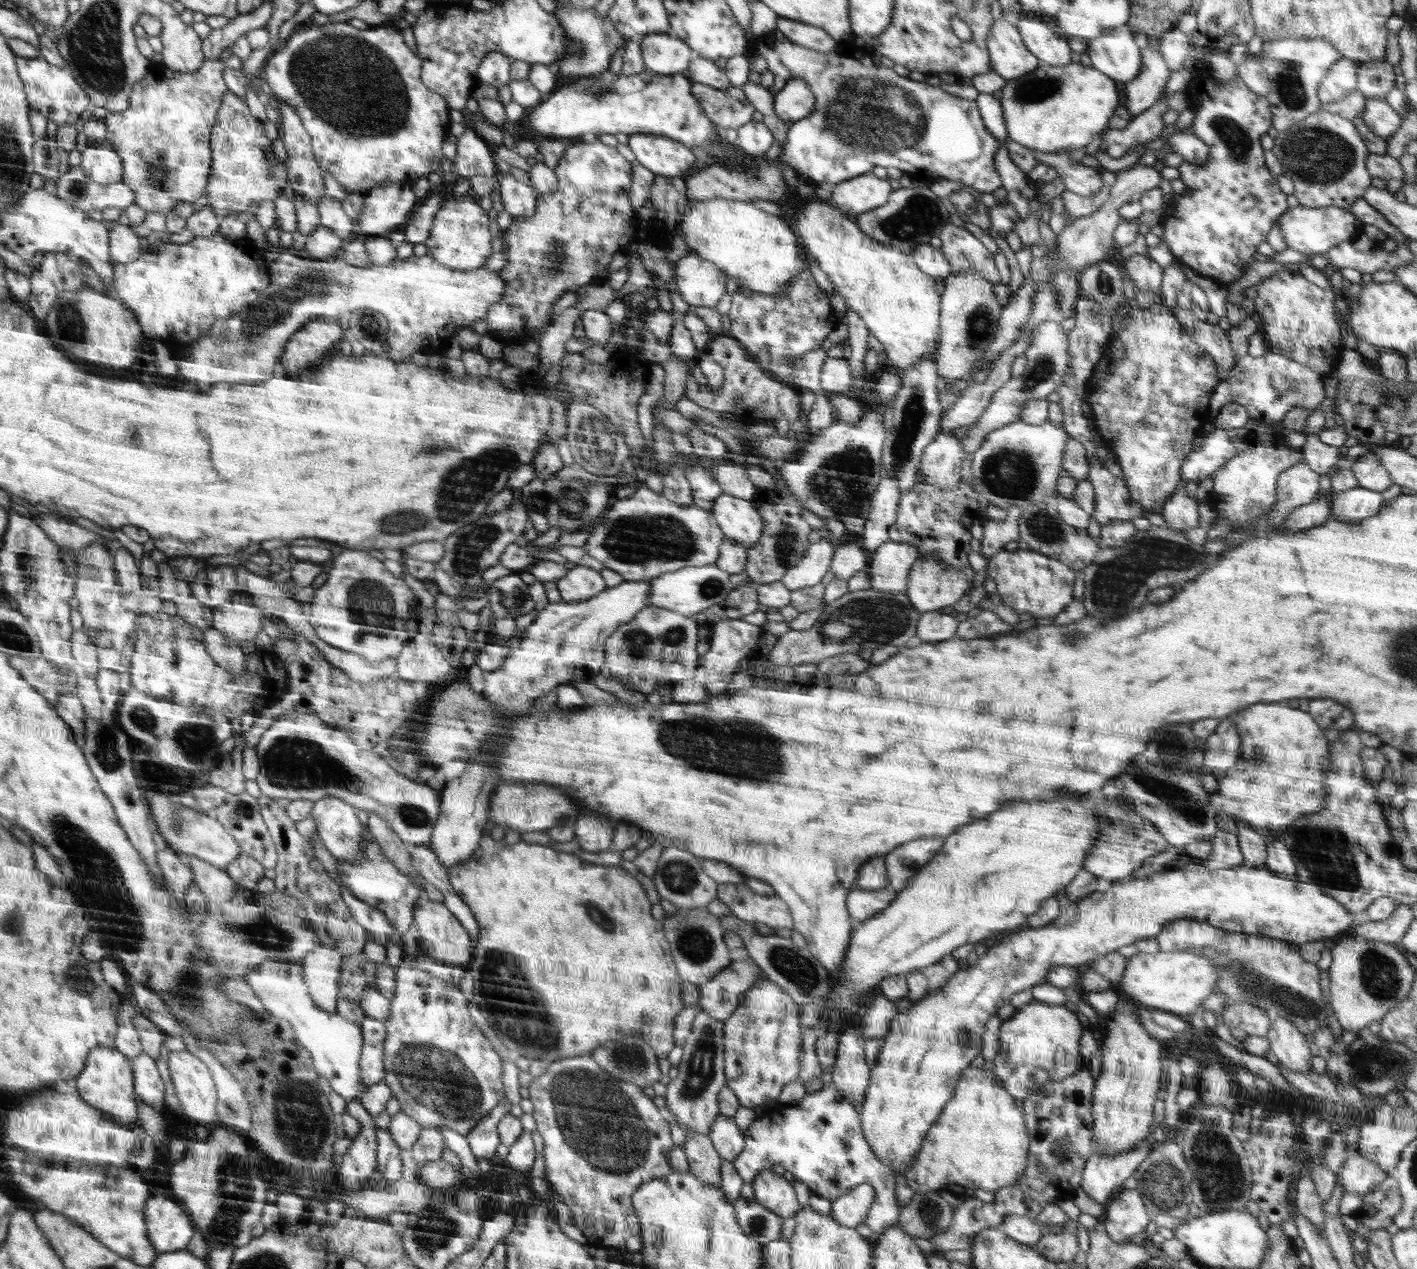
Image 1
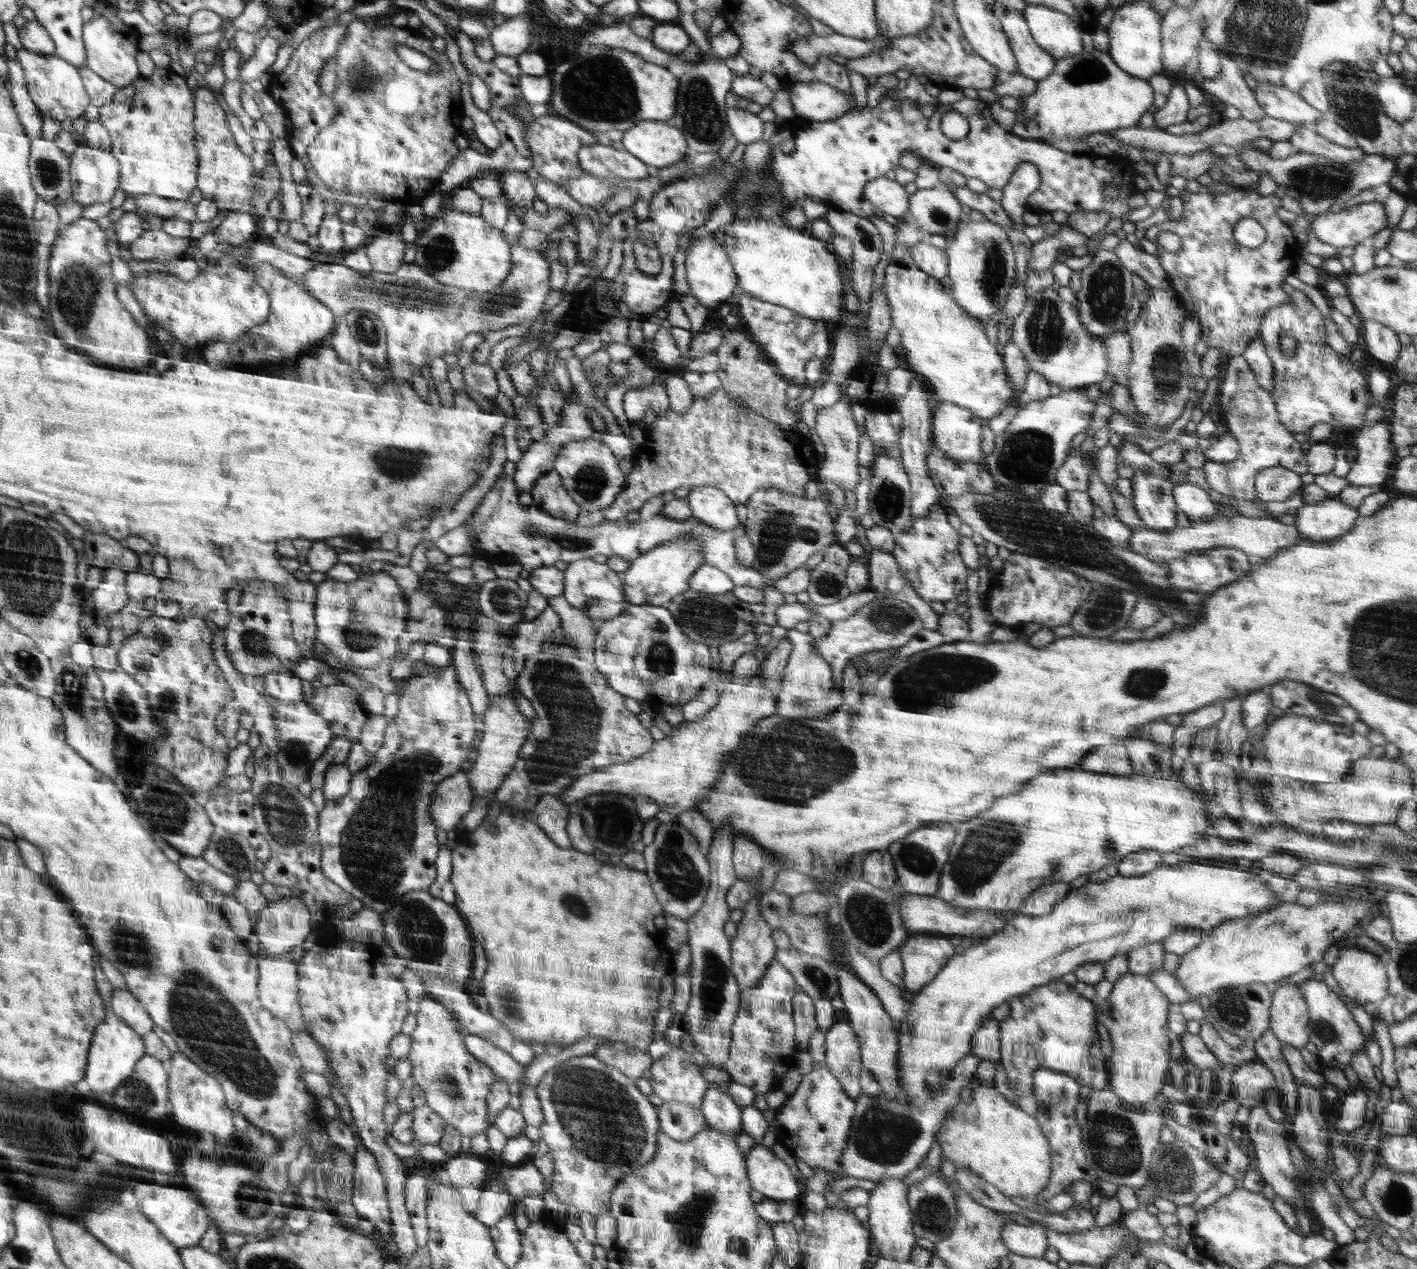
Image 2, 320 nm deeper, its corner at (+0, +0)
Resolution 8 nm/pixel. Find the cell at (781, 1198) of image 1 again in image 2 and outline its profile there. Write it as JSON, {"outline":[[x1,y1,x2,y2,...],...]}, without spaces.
{"outline":[[754,1144,748,1152,747,1169,753,1187,765,1198,791,1202,800,1192,798,1180,770,1147]]}

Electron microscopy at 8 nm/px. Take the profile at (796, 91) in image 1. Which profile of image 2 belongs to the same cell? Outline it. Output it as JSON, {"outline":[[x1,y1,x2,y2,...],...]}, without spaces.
{"outline":[[798,82,788,89,799,121,828,121,844,116,851,109,846,94,821,82]]}

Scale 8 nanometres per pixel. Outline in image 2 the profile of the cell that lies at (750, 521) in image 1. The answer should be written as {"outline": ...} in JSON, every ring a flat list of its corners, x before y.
{"outline":[[695,486,686,497,692,517,723,531,740,528,736,505,723,489,715,486]]}

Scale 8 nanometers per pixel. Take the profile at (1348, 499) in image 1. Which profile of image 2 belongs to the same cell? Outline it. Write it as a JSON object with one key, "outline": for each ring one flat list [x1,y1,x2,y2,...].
{"outline":[[1329,496,1317,504,1303,505,1297,511,1295,527,1306,541,1328,543,1346,534,1357,521,1358,509]]}

